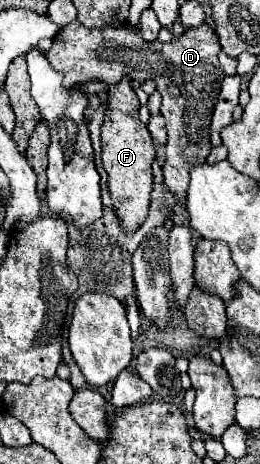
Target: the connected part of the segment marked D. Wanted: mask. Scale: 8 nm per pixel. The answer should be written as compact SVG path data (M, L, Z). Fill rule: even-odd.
M78 20L62 28L54 40L52 48L44 52L48 64L64 76L62 84L66 88L78 86L90 80L102 80L106 84L116 84L122 76L130 76L138 82L152 79L158 84L162 94L162 116L166 118L166 162L162 166L164 182L176 198L186 196L186 186L190 180L190 168L206 162L210 152L210 122L212 112L220 94L220 84L224 80L222 68L218 66L220 42L212 26L202 24L198 28L186 28L182 36L164 44L160 40L146 42L138 30L130 26L106 26L106 28L86 28Z

